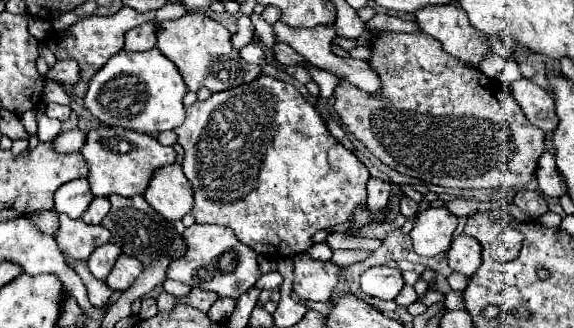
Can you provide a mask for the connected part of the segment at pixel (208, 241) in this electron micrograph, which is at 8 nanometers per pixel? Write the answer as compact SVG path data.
M193 224L183 232L183 238L189 250L181 258L171 262L167 278L183 282L187 286L197 286L201 290L211 290L219 296L229 296L229 298L239 298L257 282L257 278L261 278L255 250L241 244L233 234L233 230L225 226Z

